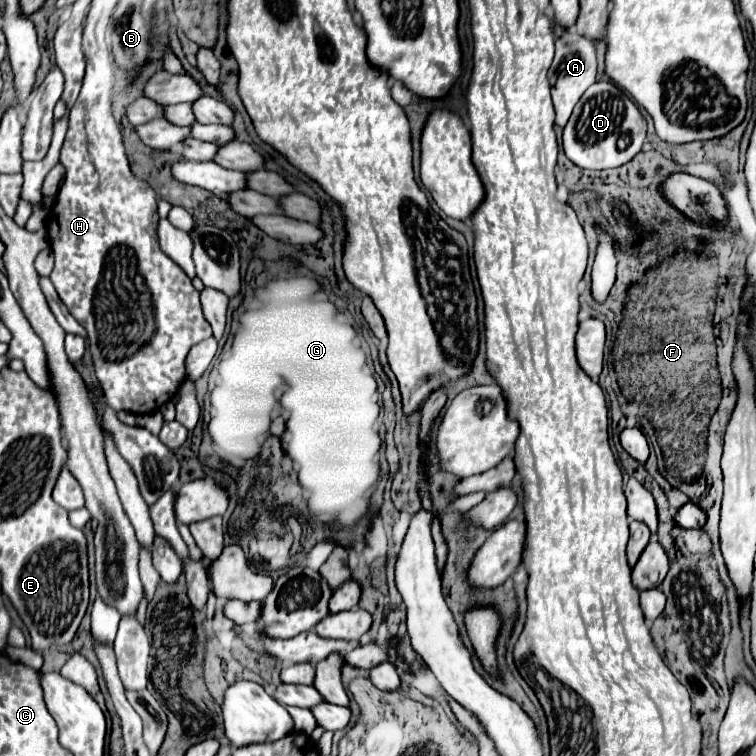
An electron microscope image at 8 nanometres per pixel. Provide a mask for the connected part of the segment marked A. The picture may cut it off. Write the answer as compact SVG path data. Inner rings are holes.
M568 30L560 38L556 38L556 56L554 56L554 62L548 70L548 80L550 80L550 86L552 86L552 102L554 102L554 108L556 108L556 124L560 128L564 128L564 124L568 122L568 118L570 118L576 102L580 100L580 96L586 92L588 86L592 86L596 82L596 52L594 52L592 40L588 40L586 36L580 36L574 30Z

